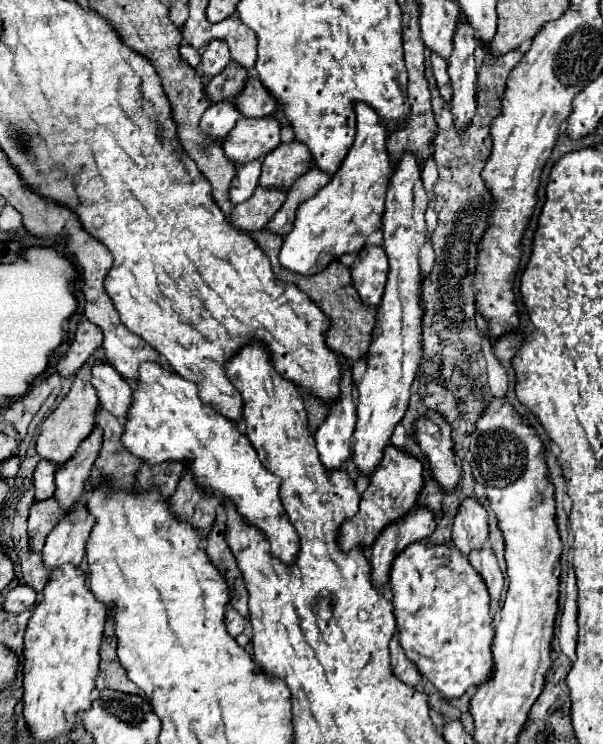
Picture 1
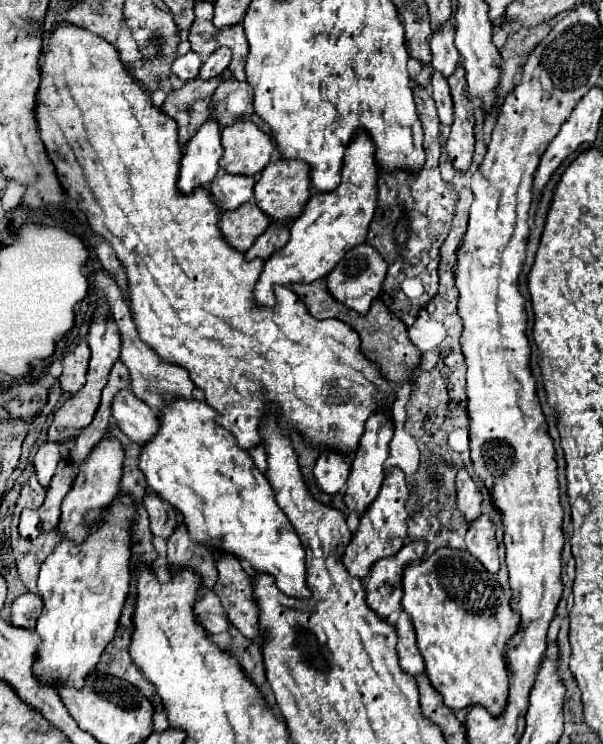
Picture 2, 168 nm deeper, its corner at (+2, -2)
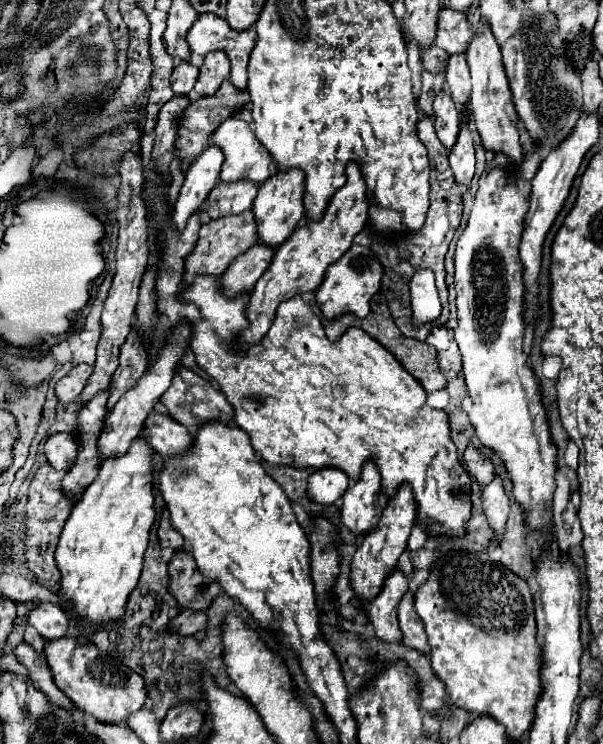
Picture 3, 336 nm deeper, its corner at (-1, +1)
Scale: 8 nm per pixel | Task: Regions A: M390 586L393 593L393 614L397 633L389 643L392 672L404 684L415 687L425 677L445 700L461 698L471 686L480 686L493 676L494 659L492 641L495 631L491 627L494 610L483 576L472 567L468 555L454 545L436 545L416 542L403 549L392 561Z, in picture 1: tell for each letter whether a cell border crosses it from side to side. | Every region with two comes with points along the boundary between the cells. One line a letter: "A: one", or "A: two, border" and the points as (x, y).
A: two, border (397, 632), (404, 654), (423, 676)

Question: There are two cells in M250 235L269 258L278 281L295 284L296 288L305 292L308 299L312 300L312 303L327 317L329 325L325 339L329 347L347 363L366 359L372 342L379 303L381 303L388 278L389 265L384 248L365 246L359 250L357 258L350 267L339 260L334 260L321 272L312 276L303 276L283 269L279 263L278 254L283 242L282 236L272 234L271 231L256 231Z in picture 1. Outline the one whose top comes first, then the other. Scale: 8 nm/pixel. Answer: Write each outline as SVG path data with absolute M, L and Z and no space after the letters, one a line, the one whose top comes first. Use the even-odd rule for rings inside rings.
M256 231L250 233L250 235L261 247L262 252L265 252L267 258L269 258L278 281L290 283L291 285L295 284L296 288L300 288L305 292L308 299L312 300L312 303L319 307L320 312L323 312L327 317L329 325L325 339L329 347L334 349L347 363L357 362L362 358L366 359L369 345L372 342L378 307L362 302L356 289L351 285L349 267L339 262L339 260L334 260L315 275L303 276L302 274L296 274L290 270L283 269L283 266L279 263L278 254L283 242L282 236L272 234L271 231Z
M365 246L349 267L351 285L362 302L379 307L388 278L388 259L384 248Z

